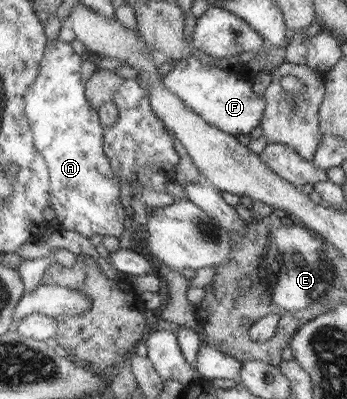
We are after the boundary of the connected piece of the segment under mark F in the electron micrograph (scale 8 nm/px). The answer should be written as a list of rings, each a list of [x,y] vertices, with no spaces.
[[[194,55],[178,61],[161,79],[163,87],[179,97],[196,115],[230,135],[249,135],[261,122],[265,99],[252,92],[253,78],[224,68],[211,66]]]

